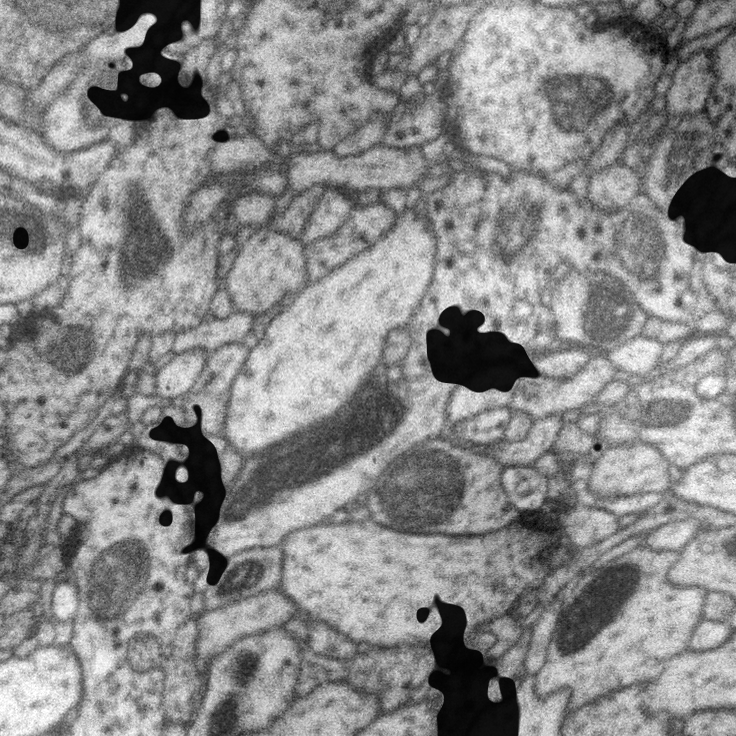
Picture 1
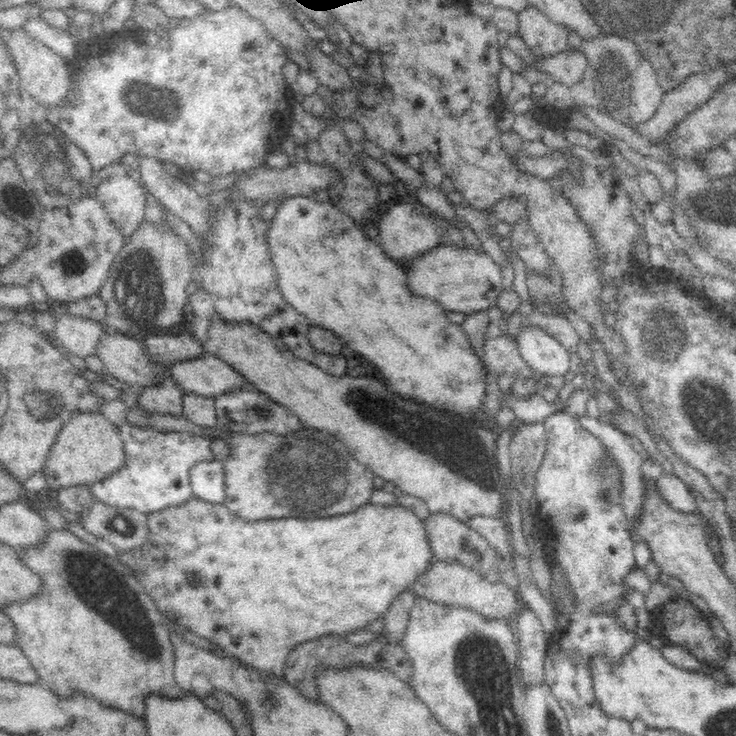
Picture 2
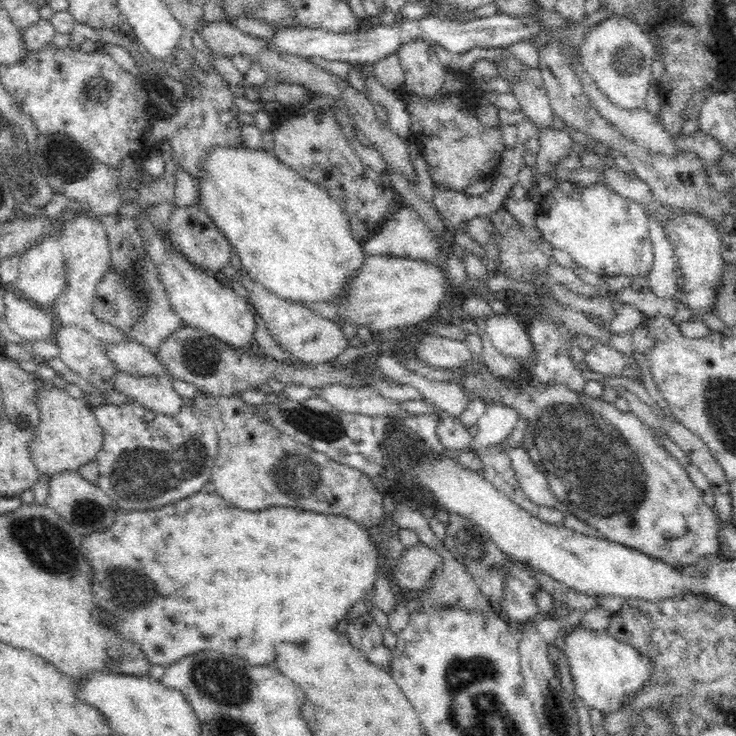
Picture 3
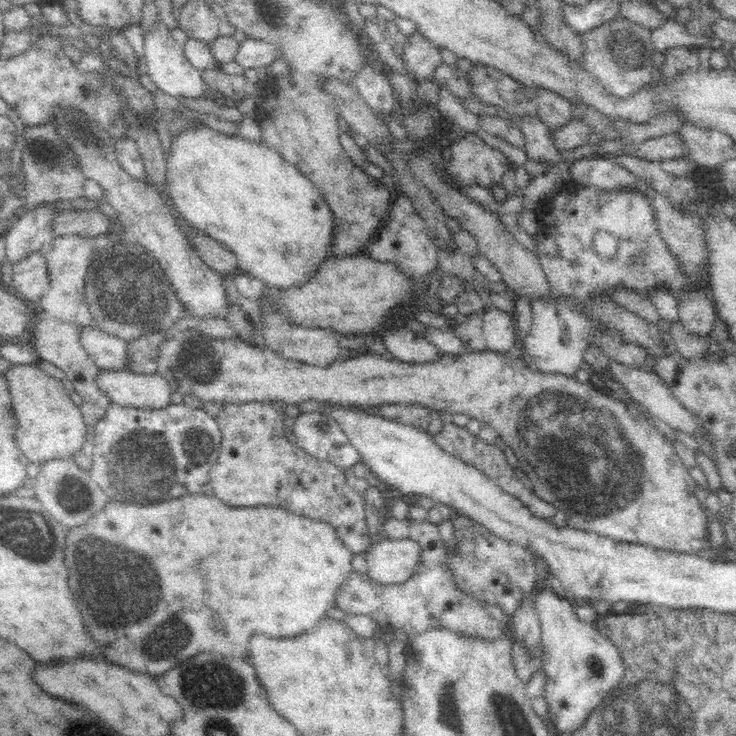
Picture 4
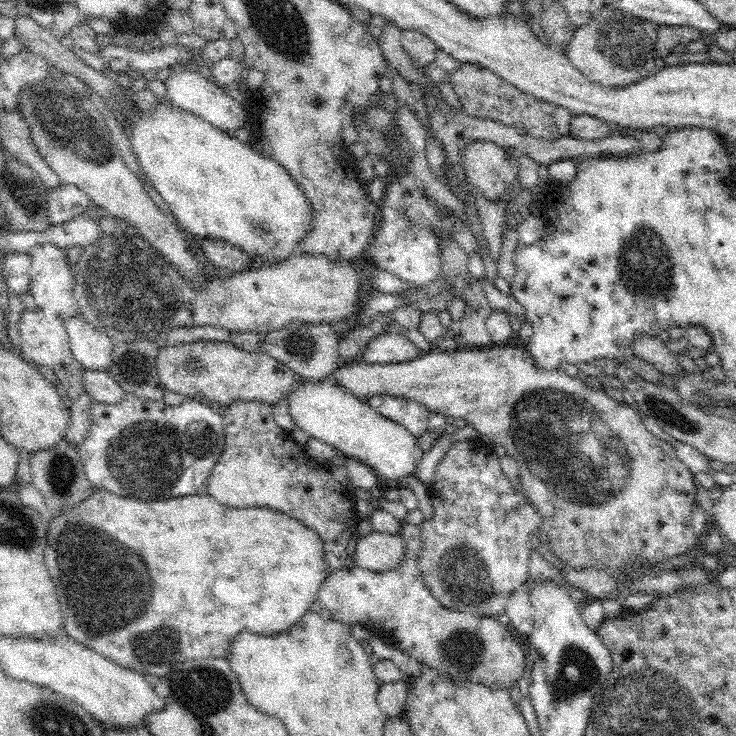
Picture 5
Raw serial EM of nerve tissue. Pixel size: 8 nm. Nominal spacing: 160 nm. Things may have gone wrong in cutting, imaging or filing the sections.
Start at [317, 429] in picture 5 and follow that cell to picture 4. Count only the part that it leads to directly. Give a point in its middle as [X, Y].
[593, 569]

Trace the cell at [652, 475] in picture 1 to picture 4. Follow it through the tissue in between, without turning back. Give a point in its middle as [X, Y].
[49, 426]

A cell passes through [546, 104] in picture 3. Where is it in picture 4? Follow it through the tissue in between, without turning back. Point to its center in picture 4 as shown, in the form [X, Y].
[538, 145]

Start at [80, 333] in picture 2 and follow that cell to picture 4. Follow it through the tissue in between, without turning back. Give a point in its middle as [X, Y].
[11, 315]

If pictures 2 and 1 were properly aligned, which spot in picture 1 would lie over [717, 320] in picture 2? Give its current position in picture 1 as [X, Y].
[18, 342]

